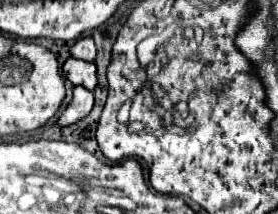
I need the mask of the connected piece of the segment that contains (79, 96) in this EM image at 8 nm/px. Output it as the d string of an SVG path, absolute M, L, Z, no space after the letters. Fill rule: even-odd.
M75 86L73 100L71 100L71 104L67 106L67 110L61 114L61 118L57 122L61 126L71 126L77 120L85 118L91 110L93 110L93 92L85 90L83 86Z

